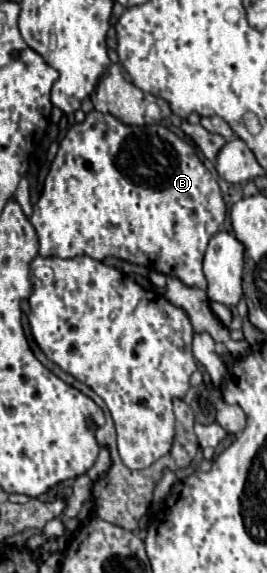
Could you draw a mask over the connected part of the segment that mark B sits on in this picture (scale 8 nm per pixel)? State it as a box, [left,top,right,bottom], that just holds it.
[30,110,226,288]

